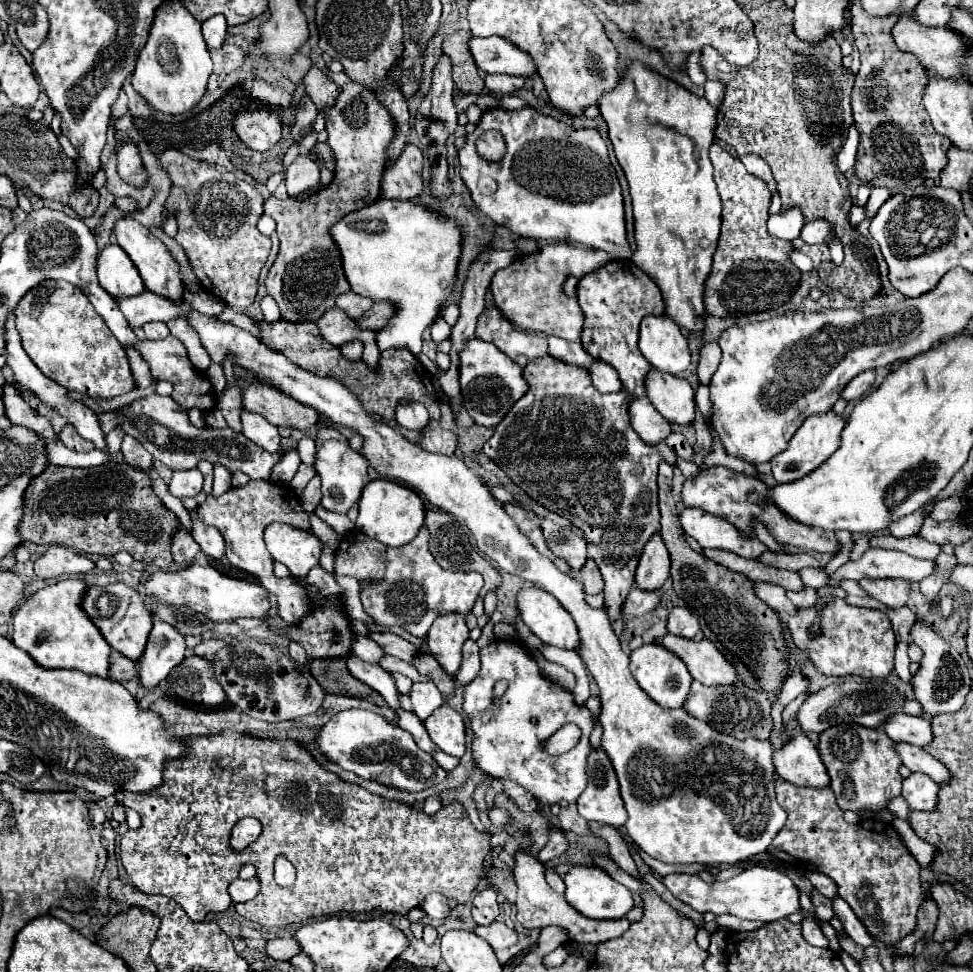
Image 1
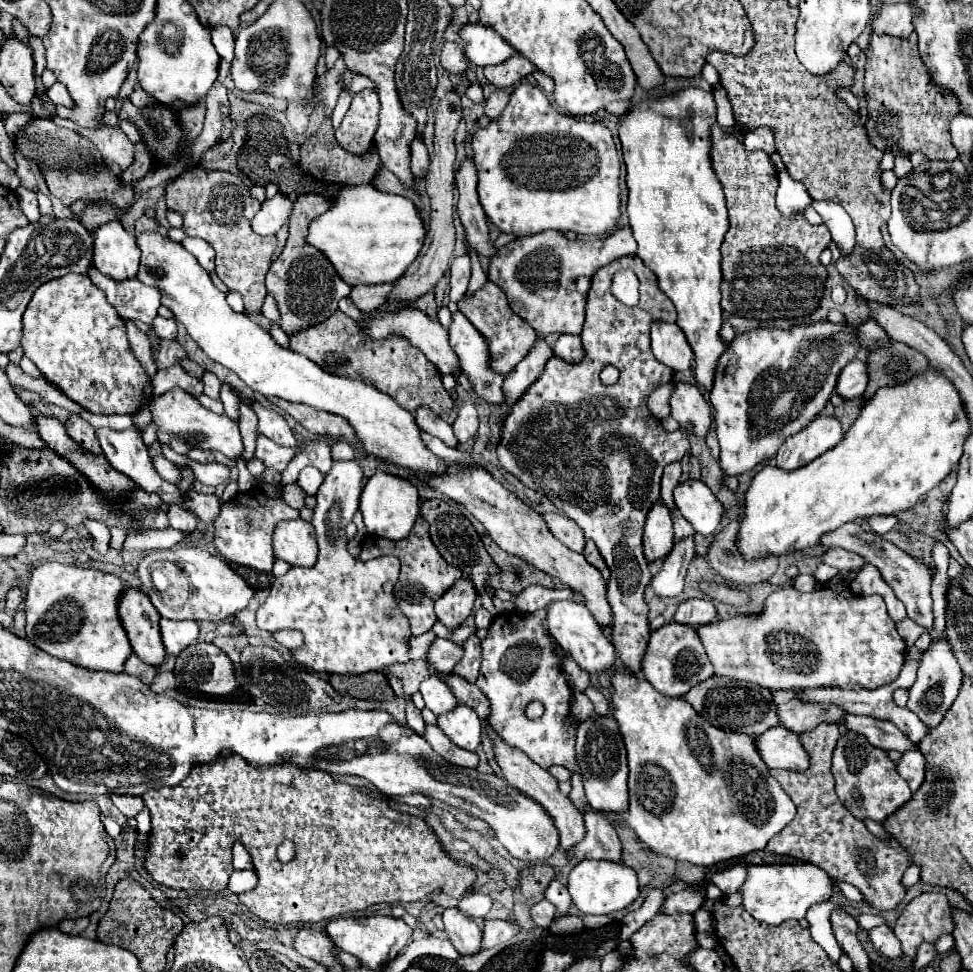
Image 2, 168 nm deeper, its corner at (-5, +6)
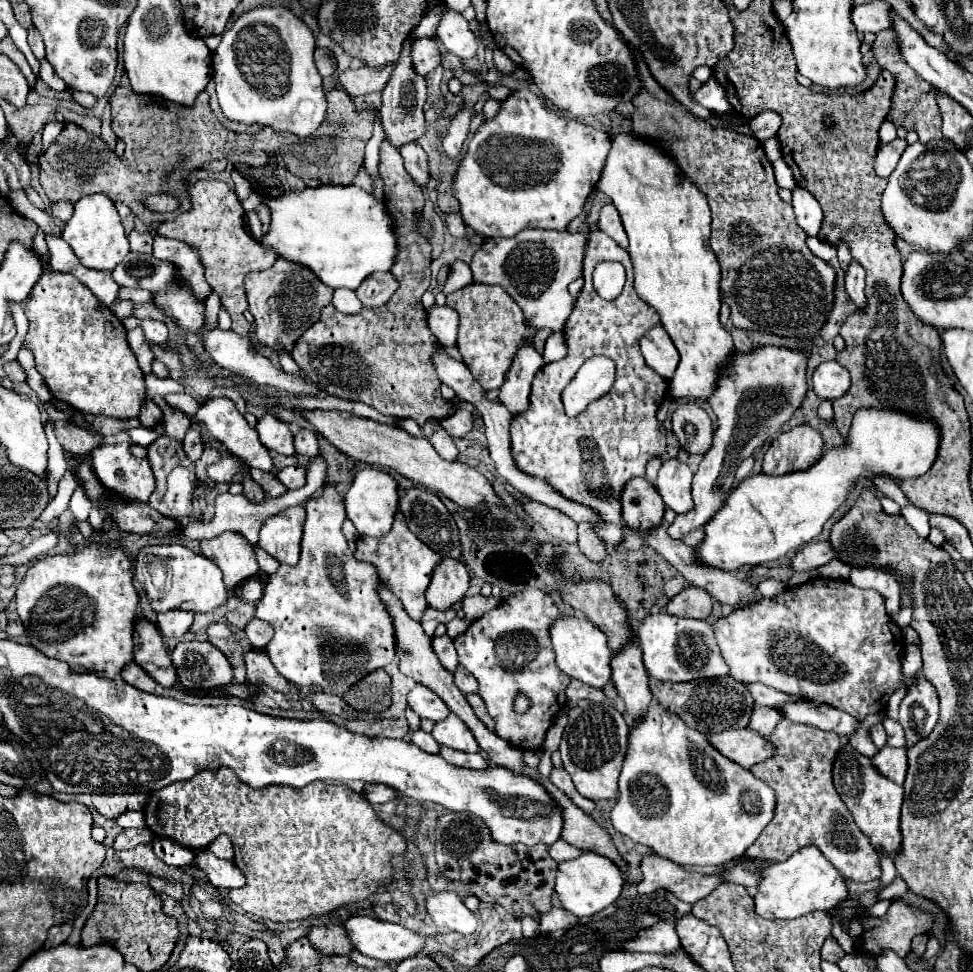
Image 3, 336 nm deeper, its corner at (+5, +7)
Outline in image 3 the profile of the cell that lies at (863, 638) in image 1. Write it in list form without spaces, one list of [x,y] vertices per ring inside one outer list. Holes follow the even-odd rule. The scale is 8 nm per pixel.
[[[809,580],[779,596],[761,598],[751,606],[735,608],[729,616],[713,620],[711,628],[731,678],[743,684],[761,682],[787,694],[805,696],[817,704],[831,704],[859,720],[867,714],[881,712],[903,678],[899,658],[903,642],[899,640],[899,626],[887,616],[881,596],[877,596],[877,592],[861,592],[861,588],[853,588],[843,580]]]

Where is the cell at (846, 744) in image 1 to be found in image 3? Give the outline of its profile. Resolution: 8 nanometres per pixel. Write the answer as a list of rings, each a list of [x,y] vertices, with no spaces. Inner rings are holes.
[[[843,744],[833,762],[833,784],[841,800],[847,804],[853,814],[855,824],[863,834],[869,836],[871,844],[879,850],[883,848],[889,856],[899,850],[901,832],[899,832],[899,810],[903,802],[903,786],[887,780],[871,762],[871,758],[859,754],[851,744]]]

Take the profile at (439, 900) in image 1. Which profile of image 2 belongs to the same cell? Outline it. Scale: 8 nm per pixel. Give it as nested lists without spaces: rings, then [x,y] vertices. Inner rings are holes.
[[[471,893],[471,895],[463,897],[457,907],[463,909],[465,915],[475,919],[475,917],[485,917],[489,913],[489,909],[491,909],[491,903],[493,903],[491,897],[483,895],[483,893]]]

